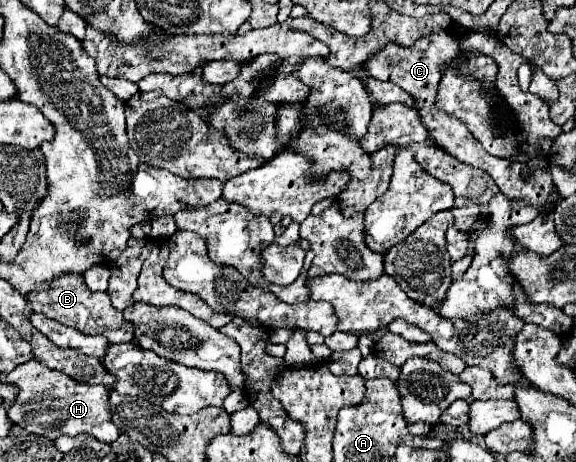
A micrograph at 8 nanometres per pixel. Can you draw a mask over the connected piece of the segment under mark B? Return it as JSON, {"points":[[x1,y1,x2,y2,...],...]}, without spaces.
{"points":[[66,275,52,281,50,285,40,285,30,293,28,301,32,303,32,311,42,313,62,325,74,327,86,335,102,335,110,343,130,343,134,339,134,325,124,321,122,311,112,307,106,293,88,291,82,275]]}

